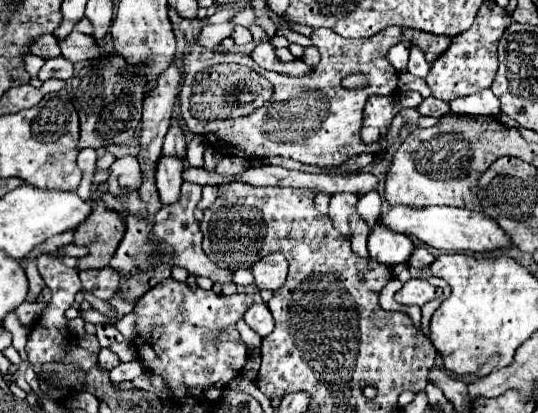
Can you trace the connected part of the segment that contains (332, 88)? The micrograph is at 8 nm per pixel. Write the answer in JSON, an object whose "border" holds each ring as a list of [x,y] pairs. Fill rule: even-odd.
{"border":[[[386,27],[384,31],[368,37],[368,39],[342,39],[338,37],[332,29],[316,29],[312,33],[312,41],[318,47],[318,51],[322,53],[322,59],[314,65],[314,69],[302,77],[292,77],[292,75],[284,75],[284,73],[274,73],[274,71],[264,71],[260,67],[254,67],[260,75],[264,75],[272,85],[274,85],[274,95],[268,103],[264,103],[264,107],[256,109],[254,113],[246,115],[246,117],[236,117],[236,119],[218,119],[218,121],[200,121],[194,119],[190,113],[190,93],[192,93],[192,84],[197,72],[208,69],[212,65],[220,65],[224,63],[246,63],[252,69],[252,59],[248,55],[240,55],[242,59],[238,59],[236,53],[220,53],[220,51],[208,51],[205,47],[192,47],[186,49],[186,59],[183,59],[183,79],[182,91],[180,91],[180,109],[182,109],[182,117],[186,121],[186,127],[192,133],[200,133],[206,137],[206,141],[216,147],[222,155],[238,155],[238,157],[246,157],[246,159],[266,159],[266,157],[292,157],[294,161],[306,163],[306,165],[340,165],[344,161],[348,161],[350,157],[358,155],[358,153],[372,153],[372,155],[380,155],[382,151],[390,149],[402,129],[402,115],[396,115],[392,121],[392,127],[388,131],[388,137],[374,143],[374,145],[364,145],[360,139],[360,127],[362,127],[362,111],[364,111],[364,103],[368,101],[370,95],[390,95],[396,91],[398,87],[398,73],[394,67],[388,65],[388,61],[384,59],[384,53],[396,45],[402,39],[402,29],[400,27]],[[354,71],[362,71],[370,77],[370,85],[362,91],[348,91],[344,87],[340,87],[342,77],[354,73]]]}

